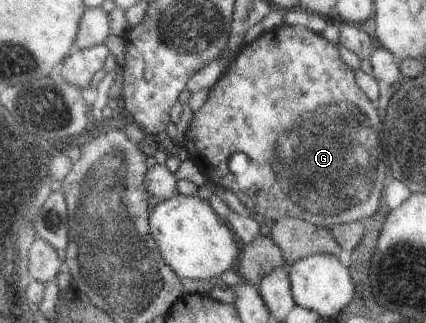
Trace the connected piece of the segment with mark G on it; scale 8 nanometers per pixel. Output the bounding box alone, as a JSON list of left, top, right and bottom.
[182,25,384,229]

